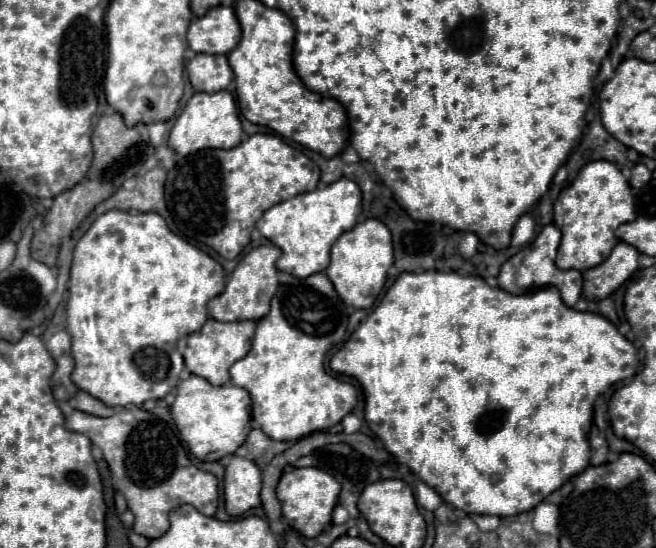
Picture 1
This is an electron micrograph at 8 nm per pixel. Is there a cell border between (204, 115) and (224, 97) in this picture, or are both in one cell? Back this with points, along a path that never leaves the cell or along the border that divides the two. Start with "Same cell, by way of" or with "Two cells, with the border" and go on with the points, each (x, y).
Same cell, by way of (216, 105)

